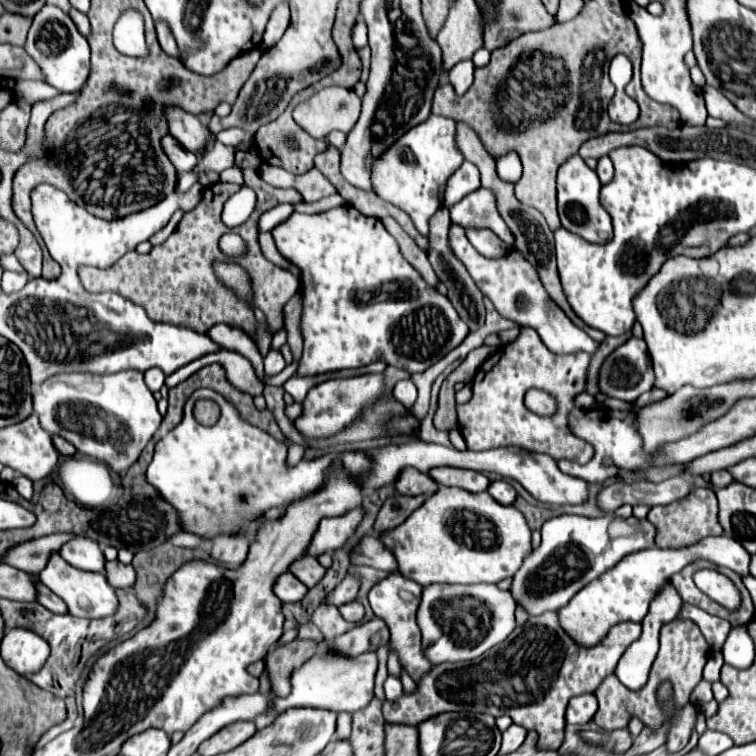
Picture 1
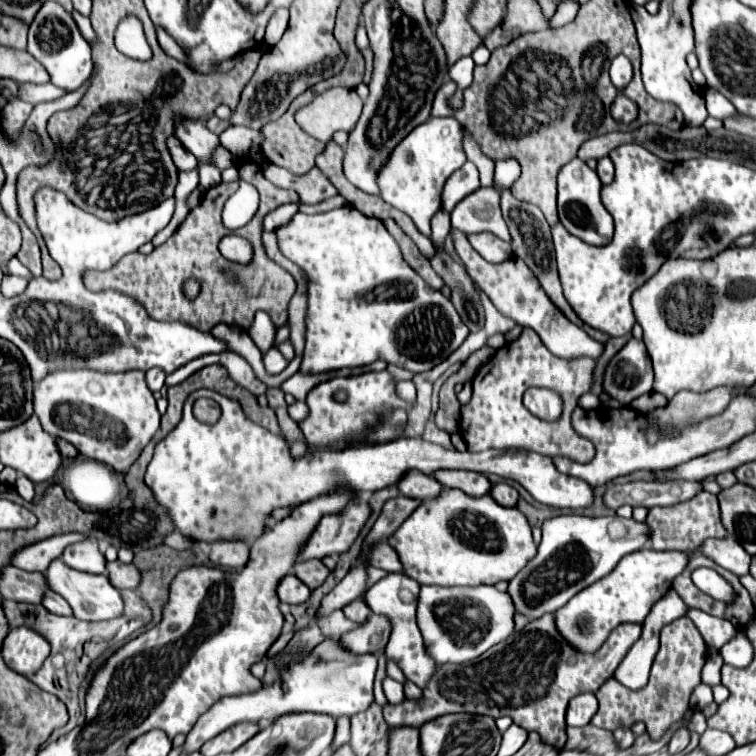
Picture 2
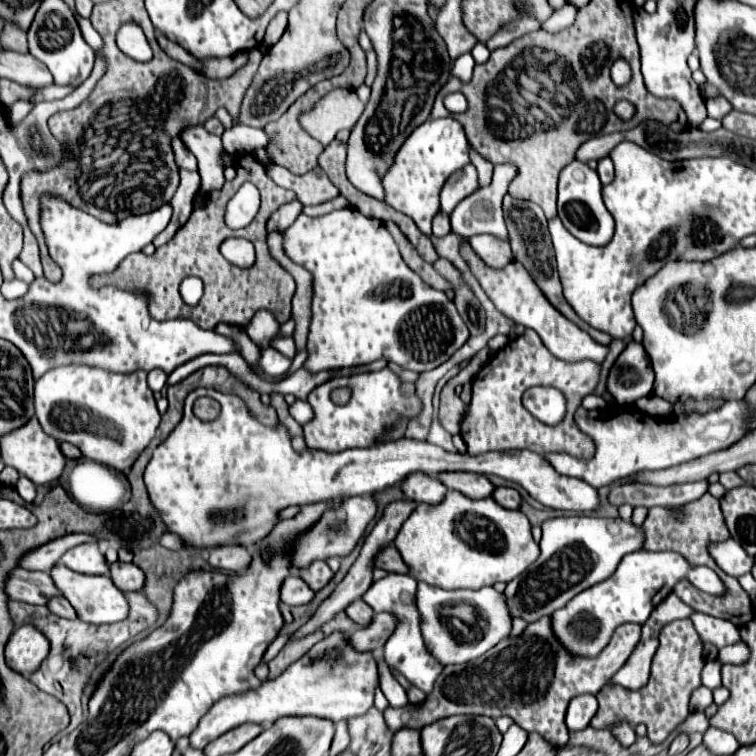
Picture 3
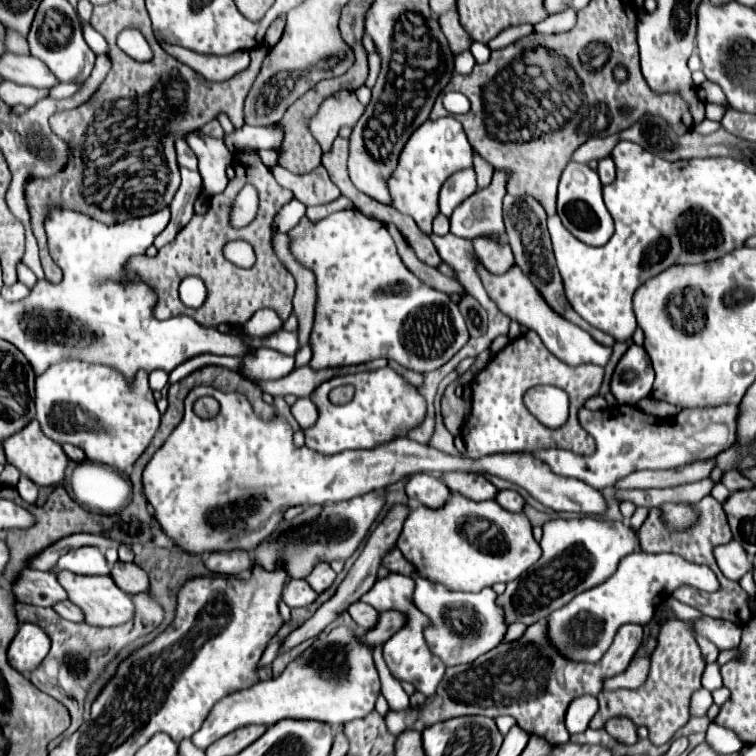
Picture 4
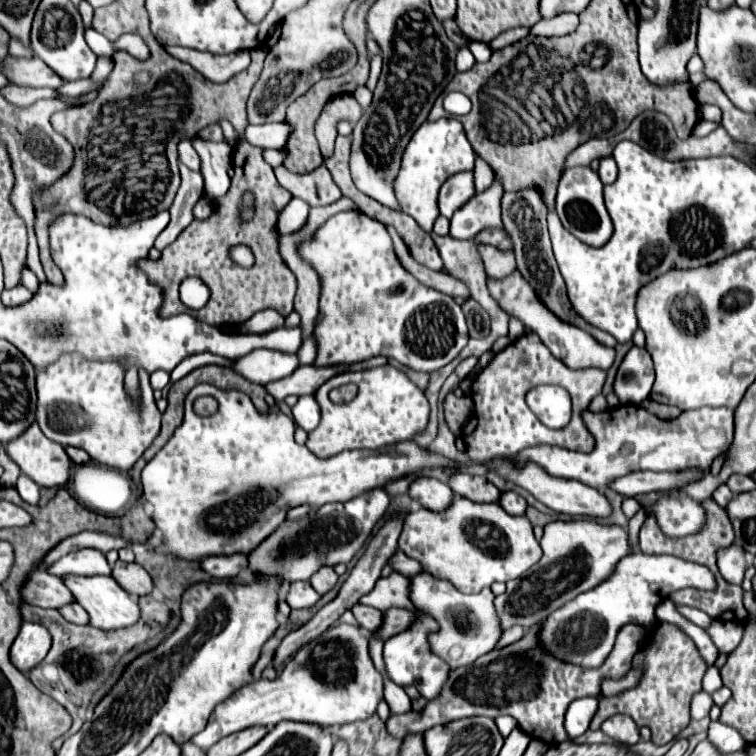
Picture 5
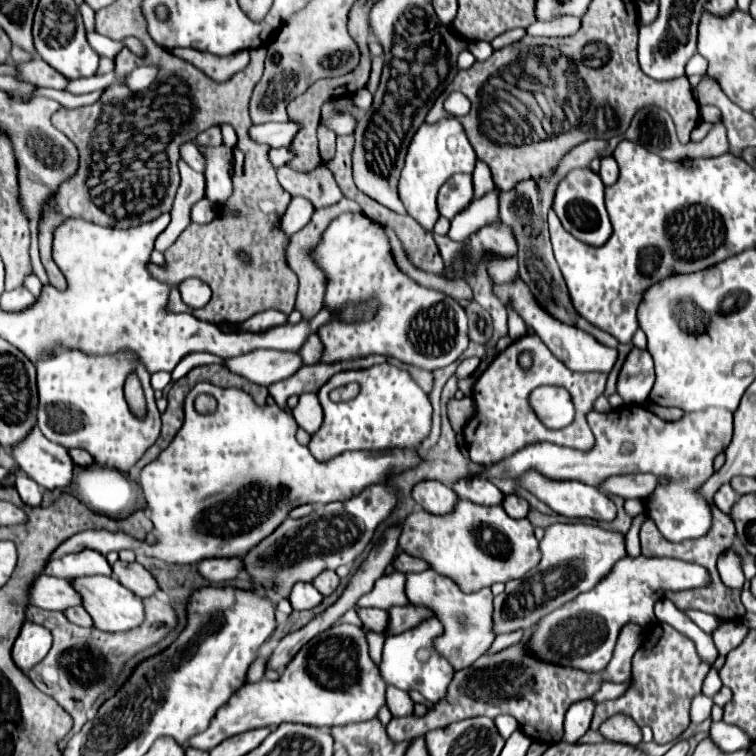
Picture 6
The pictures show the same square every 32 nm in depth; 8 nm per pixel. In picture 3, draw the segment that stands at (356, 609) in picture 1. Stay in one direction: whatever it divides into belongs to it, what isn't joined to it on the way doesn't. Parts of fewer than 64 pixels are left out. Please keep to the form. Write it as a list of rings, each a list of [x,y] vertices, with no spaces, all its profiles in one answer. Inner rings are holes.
[[[362,598],[356,600],[356,602],[352,602],[352,606],[348,606],[344,612],[346,612],[348,618],[352,618],[358,626],[366,626],[366,624],[372,620],[372,616],[374,616],[374,610],[372,610]]]

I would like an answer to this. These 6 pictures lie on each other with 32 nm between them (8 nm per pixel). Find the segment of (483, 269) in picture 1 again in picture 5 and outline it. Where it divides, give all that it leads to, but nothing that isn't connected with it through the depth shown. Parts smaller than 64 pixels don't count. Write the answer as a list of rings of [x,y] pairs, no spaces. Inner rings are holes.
[[[514,270],[508,278],[502,278],[502,280],[488,278],[486,284],[488,284],[488,292],[500,304],[500,308],[508,316],[518,318],[526,328],[536,332],[540,336],[540,340],[546,344],[546,348],[558,360],[562,360],[566,366],[570,366],[570,368],[590,368],[590,366],[594,366],[594,368],[602,368],[602,370],[608,370],[612,366],[612,362],[614,362],[614,348],[600,346],[600,342],[596,342],[588,332],[580,330],[576,326],[570,326],[568,322],[560,322],[556,318],[556,314],[552,314],[540,302],[540,298],[536,298],[536,292],[532,292],[532,286],[528,284],[528,280],[522,278],[522,274],[518,270]]]

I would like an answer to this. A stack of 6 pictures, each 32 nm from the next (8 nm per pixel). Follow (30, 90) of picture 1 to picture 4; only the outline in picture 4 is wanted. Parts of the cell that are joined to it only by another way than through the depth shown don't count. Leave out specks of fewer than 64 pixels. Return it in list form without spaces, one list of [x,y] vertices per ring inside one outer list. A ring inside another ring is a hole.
[[[56,84],[56,86],[48,88],[48,98],[56,98],[56,100],[68,98],[68,96],[72,96],[74,92],[78,92],[80,86],[82,86],[82,84]]]

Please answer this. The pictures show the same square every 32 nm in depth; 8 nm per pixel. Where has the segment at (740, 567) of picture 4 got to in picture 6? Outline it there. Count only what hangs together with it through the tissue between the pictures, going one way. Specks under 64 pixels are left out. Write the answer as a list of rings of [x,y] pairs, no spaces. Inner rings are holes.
[[[728,548],[724,554],[720,554],[720,558],[717,561],[717,569],[726,586],[742,588],[744,574],[740,570],[740,554],[736,554],[736,550]]]

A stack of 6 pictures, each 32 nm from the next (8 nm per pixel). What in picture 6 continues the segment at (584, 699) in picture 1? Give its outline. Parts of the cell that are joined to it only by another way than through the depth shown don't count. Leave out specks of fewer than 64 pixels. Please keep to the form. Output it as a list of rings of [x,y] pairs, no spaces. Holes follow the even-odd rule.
[[[586,698],[584,702],[574,702],[568,712],[566,712],[566,720],[564,720],[564,742],[578,742],[580,736],[586,734],[586,730],[590,728],[590,720],[594,714],[596,702],[592,702],[592,698]]]

